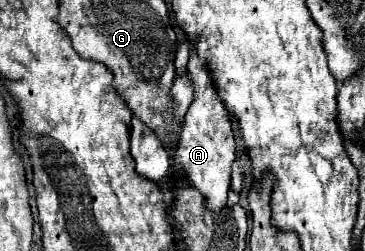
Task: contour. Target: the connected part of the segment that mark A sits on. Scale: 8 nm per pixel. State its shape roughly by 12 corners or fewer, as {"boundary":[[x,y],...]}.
{"boundary":[[188,60],[194,100],[174,164],[206,196],[226,206],[236,160],[234,120],[208,68]]}

